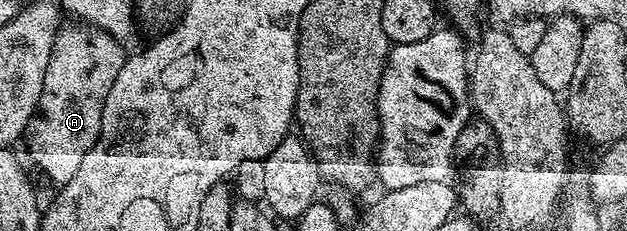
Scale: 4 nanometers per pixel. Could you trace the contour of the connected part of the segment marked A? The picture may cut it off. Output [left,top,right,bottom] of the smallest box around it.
[27,24,127,184]

